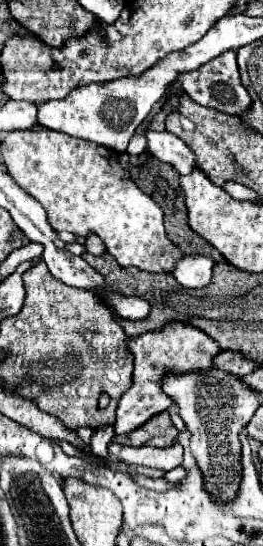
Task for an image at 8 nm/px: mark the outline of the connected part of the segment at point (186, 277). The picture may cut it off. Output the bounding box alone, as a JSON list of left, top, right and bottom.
[172,256,214,288]

